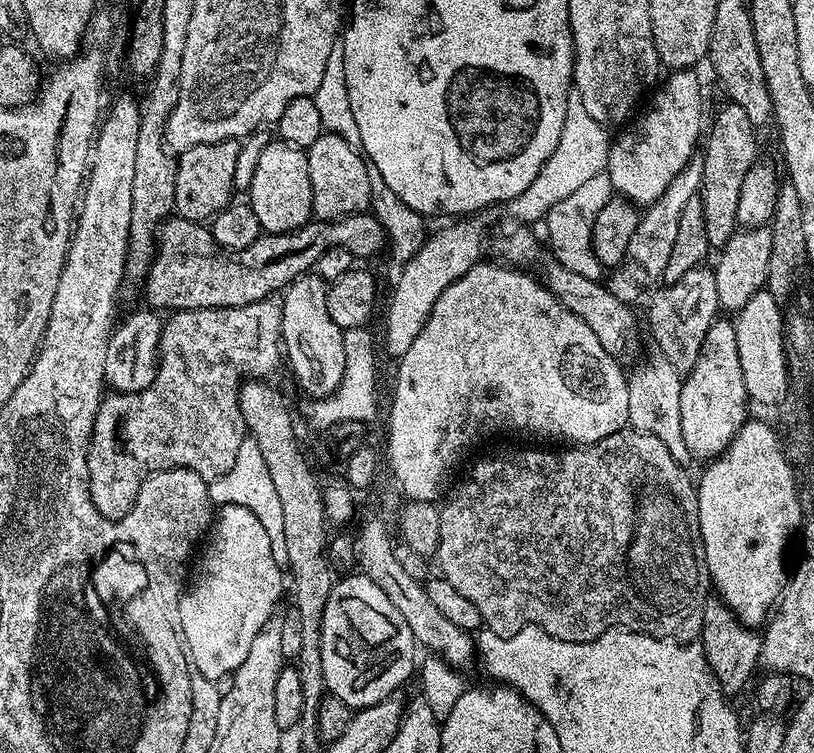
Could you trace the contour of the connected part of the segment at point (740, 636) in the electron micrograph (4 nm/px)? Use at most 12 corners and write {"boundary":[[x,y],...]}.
{"boundary":[[709,595],[698,637],[726,694],[760,663],[761,633]]}

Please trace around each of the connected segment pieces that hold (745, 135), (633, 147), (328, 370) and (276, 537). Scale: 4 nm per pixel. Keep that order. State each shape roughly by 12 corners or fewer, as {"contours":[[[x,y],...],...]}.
{"contours":[[[742,106],[712,120],[699,197],[709,249],[737,231],[742,178],[757,163]],[[669,71],[611,141],[613,193],[662,196],[702,140],[704,92]],[[299,276],[282,293],[280,339],[316,402],[346,370],[344,329],[328,284]],[[242,442],[234,466],[209,483],[216,506],[246,506],[287,569],[282,502],[258,442]]]}

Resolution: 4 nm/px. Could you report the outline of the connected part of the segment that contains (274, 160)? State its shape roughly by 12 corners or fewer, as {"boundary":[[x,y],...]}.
{"boundary":[[262,150],[247,203],[265,233],[313,219],[307,155]]}

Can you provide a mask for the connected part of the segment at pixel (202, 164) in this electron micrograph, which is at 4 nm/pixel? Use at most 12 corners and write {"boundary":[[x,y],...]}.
{"boundary":[[240,140],[179,153],[175,215],[208,222],[234,195]]}

